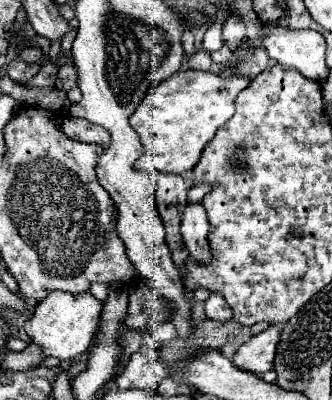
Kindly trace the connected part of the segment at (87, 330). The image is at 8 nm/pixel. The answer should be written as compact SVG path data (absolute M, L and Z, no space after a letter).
M50 292L48 298L34 308L34 314L24 324L24 330L46 358L52 356L58 360L72 360L90 348L100 322L100 312L102 302L96 300L90 292L86 294Z

